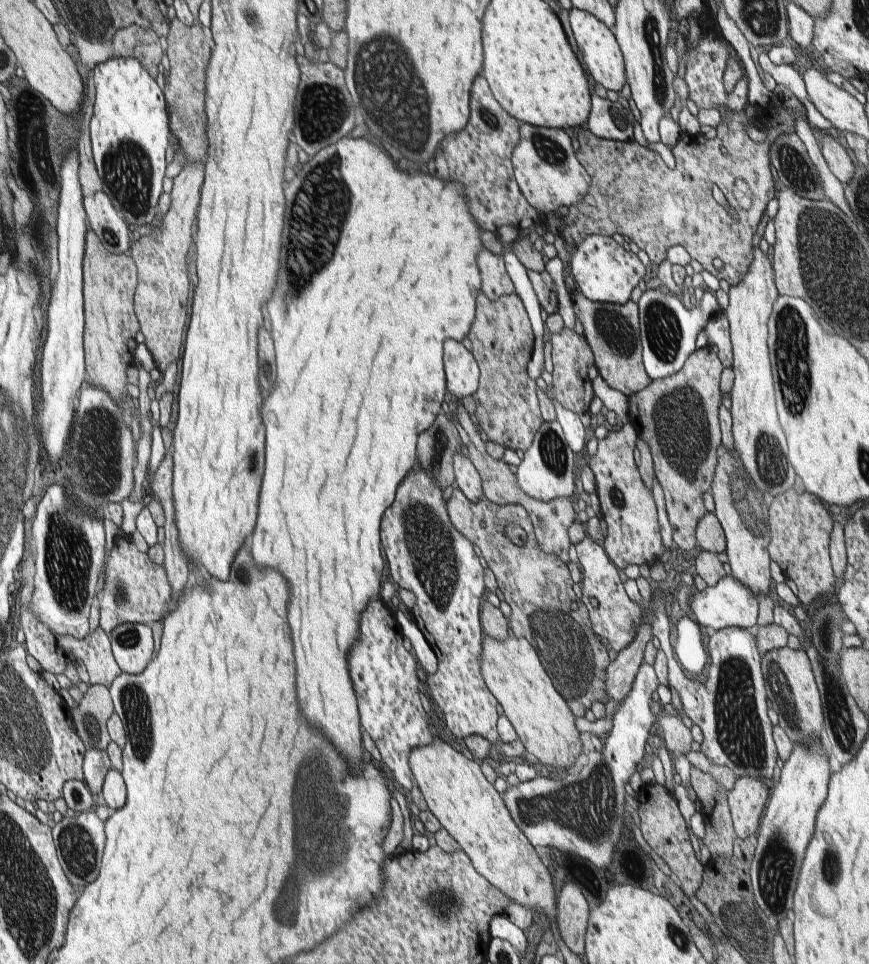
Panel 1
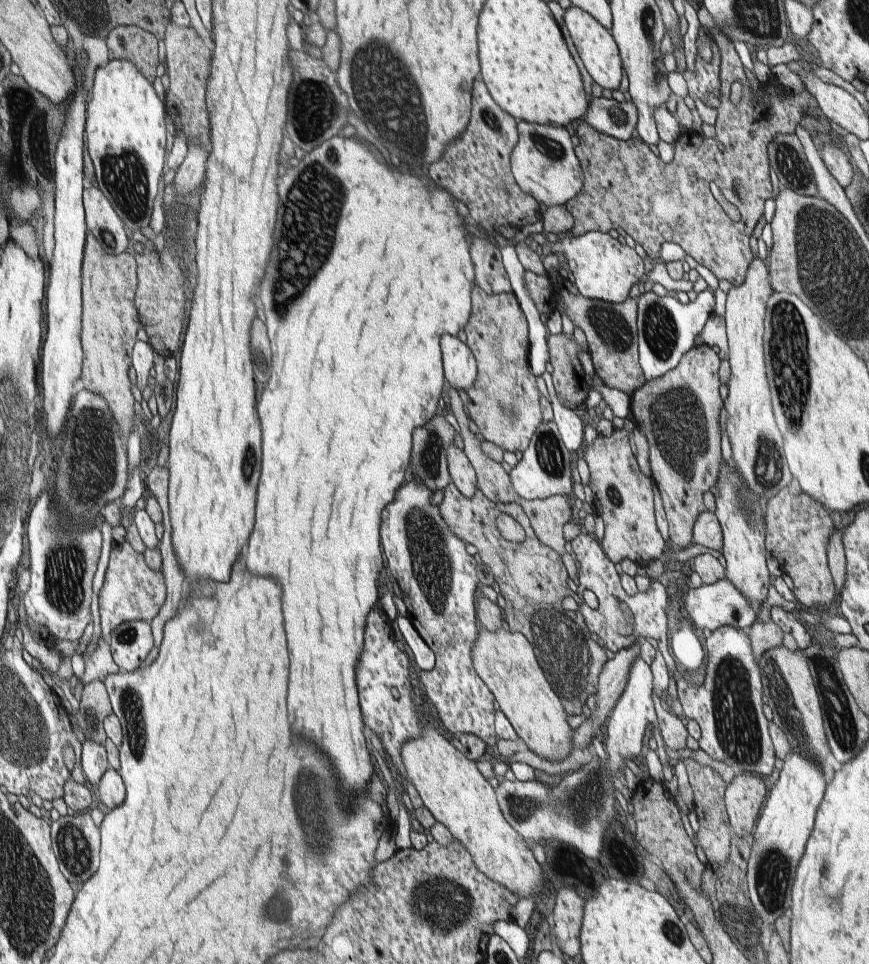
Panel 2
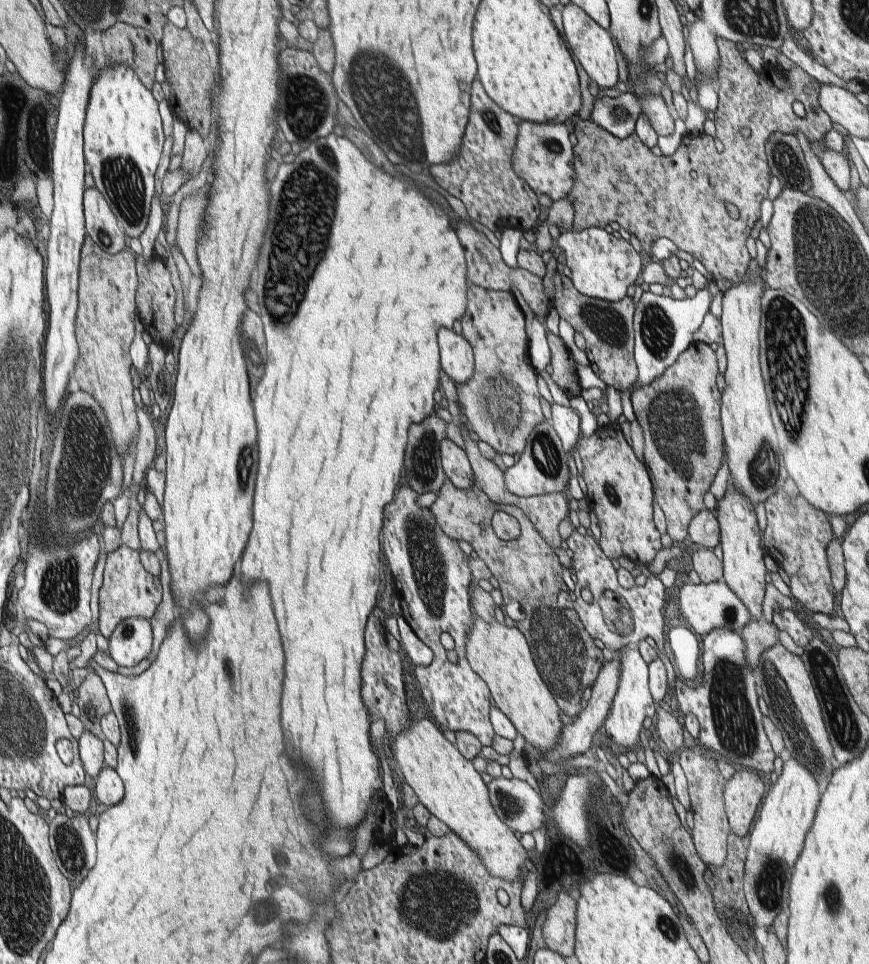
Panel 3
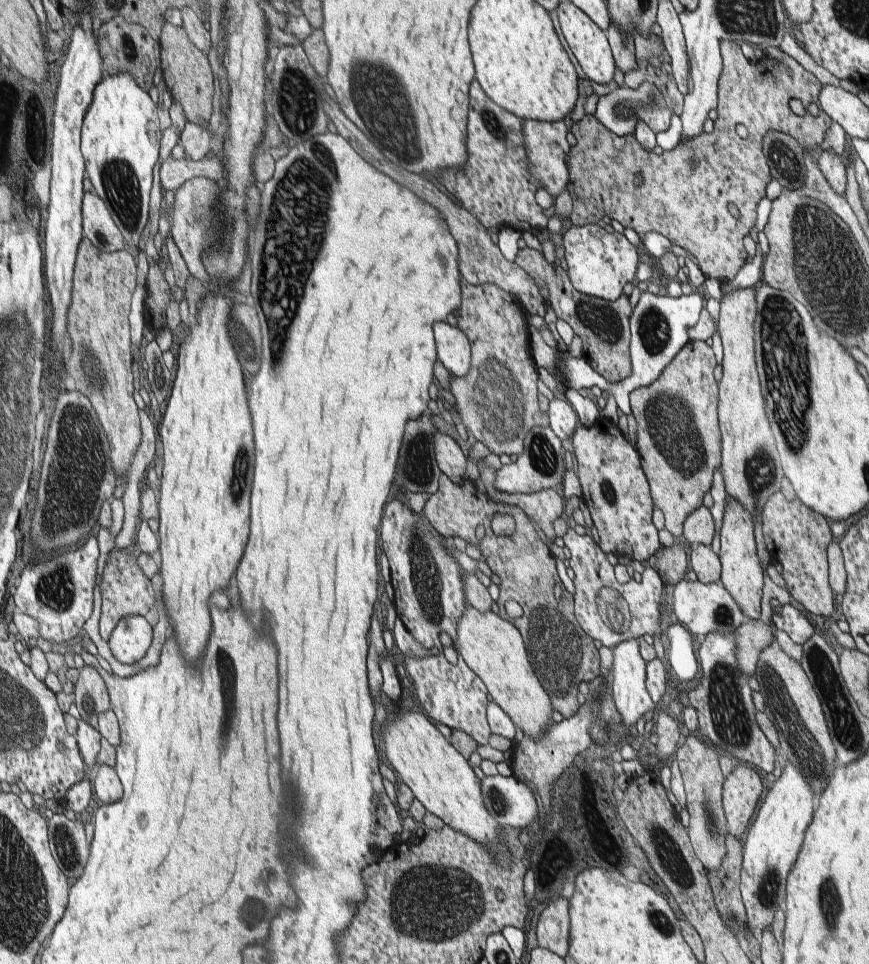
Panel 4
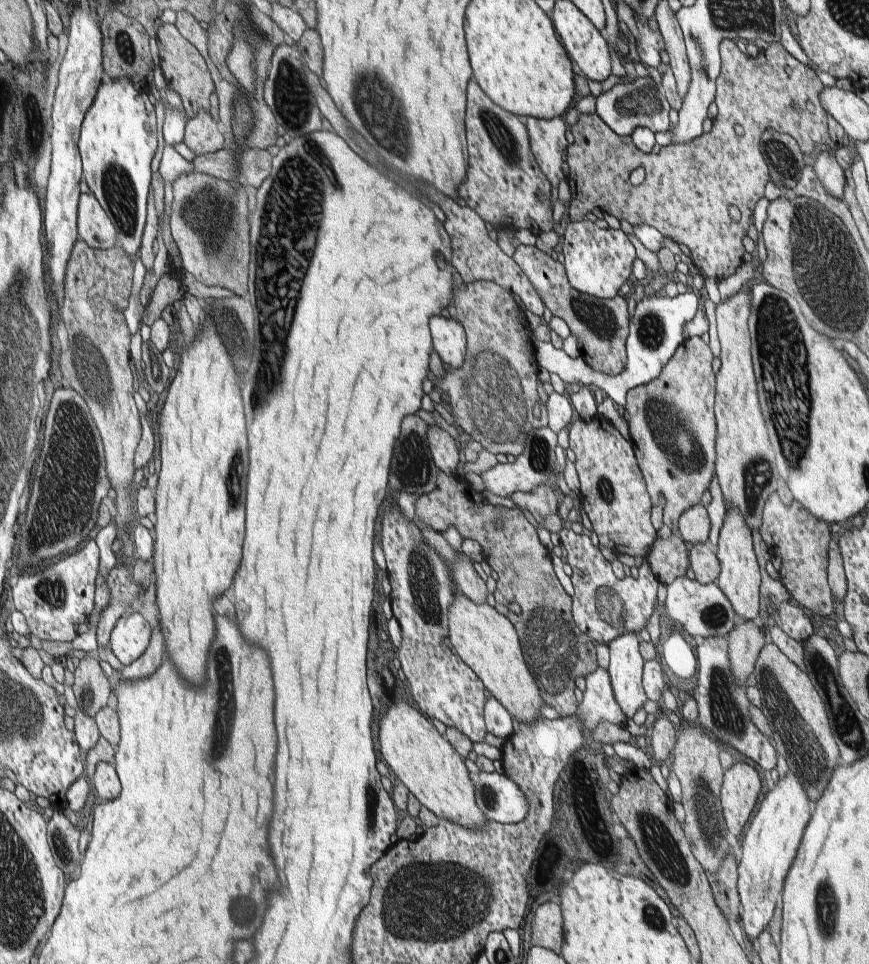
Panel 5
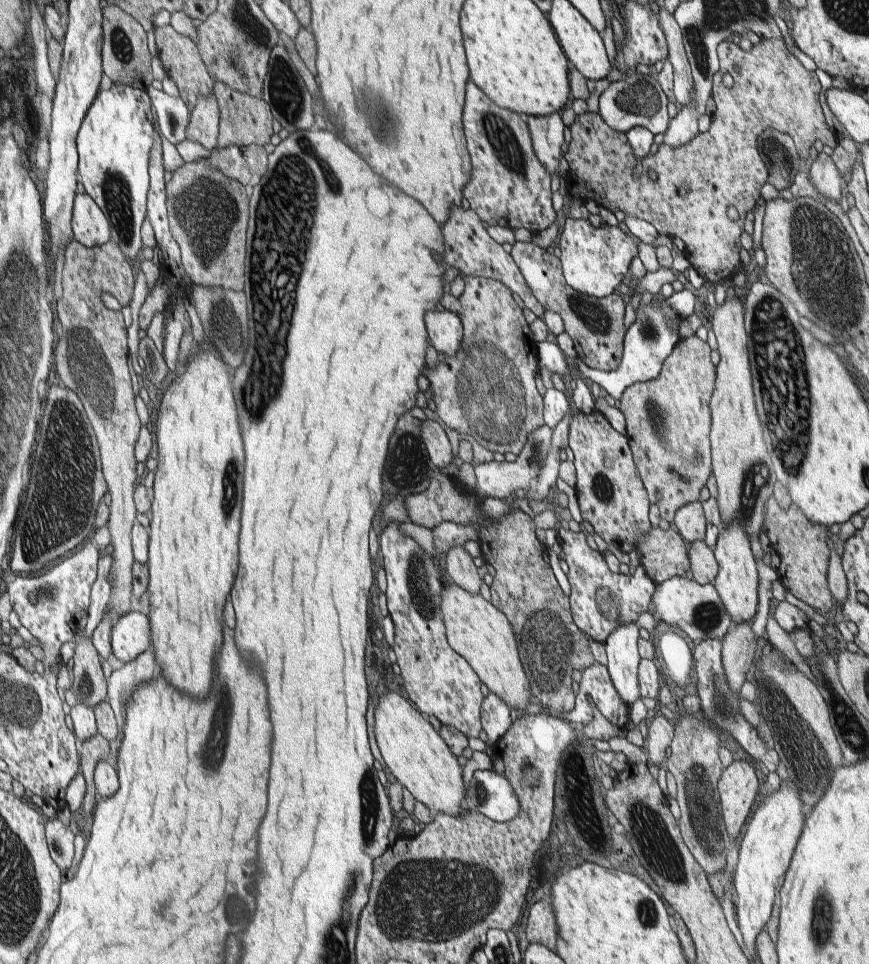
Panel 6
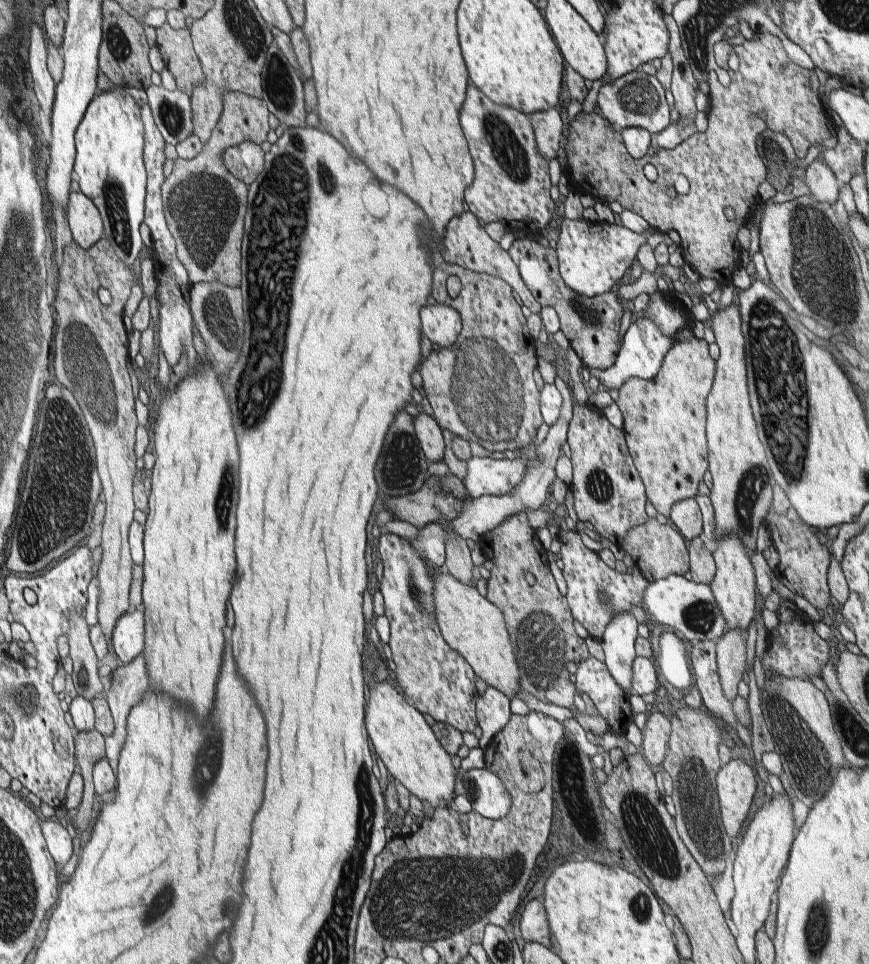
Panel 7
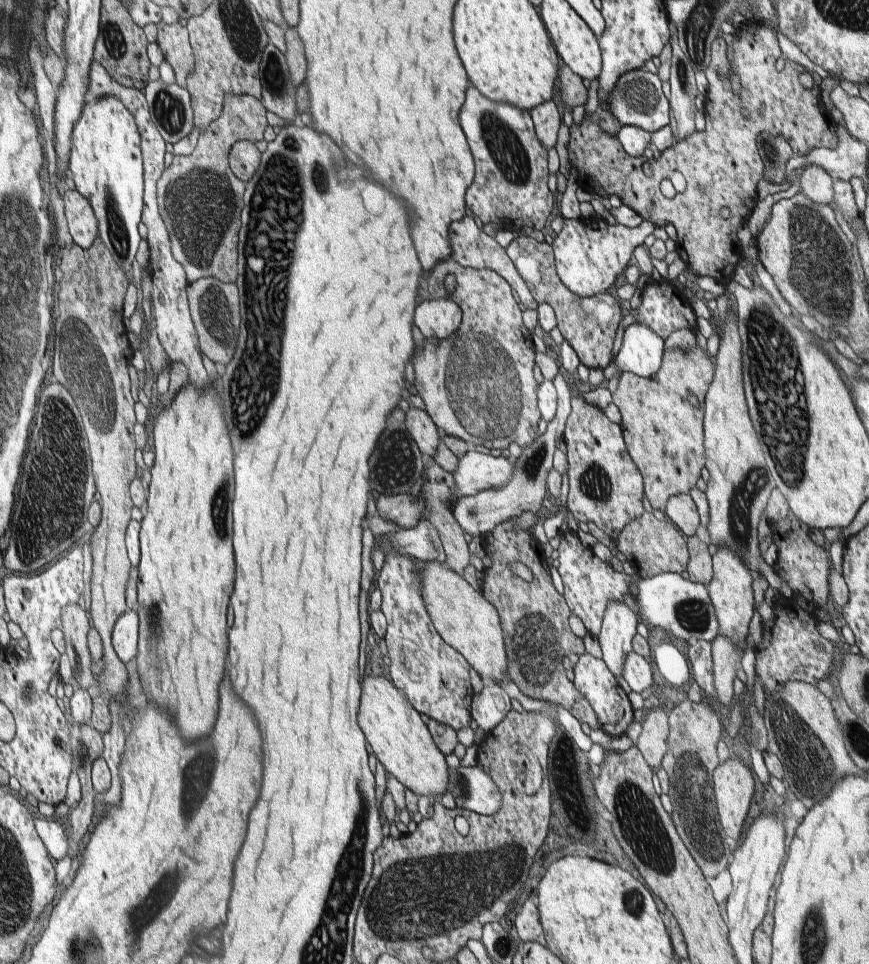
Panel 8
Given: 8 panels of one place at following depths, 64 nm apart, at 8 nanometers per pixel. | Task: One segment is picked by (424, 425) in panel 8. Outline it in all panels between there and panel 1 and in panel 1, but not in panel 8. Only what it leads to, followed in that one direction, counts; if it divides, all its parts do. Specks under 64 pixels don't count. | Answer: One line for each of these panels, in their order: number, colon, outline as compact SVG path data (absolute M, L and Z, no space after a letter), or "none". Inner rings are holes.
1: M461 452L453 454L453 474L455 474L453 486L457 486L469 502L475 504L477 500L483 498L481 476L475 470L475 466L471 464L471 460L467 456L463 456Z
2: M453 444L447 446L447 472L449 472L449 478L451 478L451 484L455 484L455 488L471 498L475 492L477 492L477 474L471 466L471 462L467 460L465 452L455 448Z
3: M445 438L439 444L439 458L441 458L441 468L447 480L451 480L455 488L467 490L473 486L473 470L465 450L461 450L455 442Z
4: M439 430L433 434L433 450L435 450L437 466L443 472L443 476L447 476L455 484L461 484L467 480L463 476L463 472L465 472L465 464L469 460L463 454L463 450L459 450L459 448L461 446L457 446L457 442L451 440L451 436L447 436Z
5: M443 424L429 426L427 428L427 444L429 444L429 452L431 452L431 458L437 466L437 470L445 472L449 476L455 476L455 466L461 456L453 444L453 436L451 436L449 428Z
6: M431 416L427 420L423 420L419 426L419 432L421 432L423 444L425 444L427 456L435 464L435 468L441 468L441 466L447 466L453 462L451 452L449 452L449 442L443 434L443 426L437 420L433 420Z
7: M419 410L417 416L413 416L413 430L415 430L415 438L421 444L421 450L423 450L425 458L429 462L439 462L441 456L443 456L445 434L439 432L441 428L433 420L433 416L427 416Z

